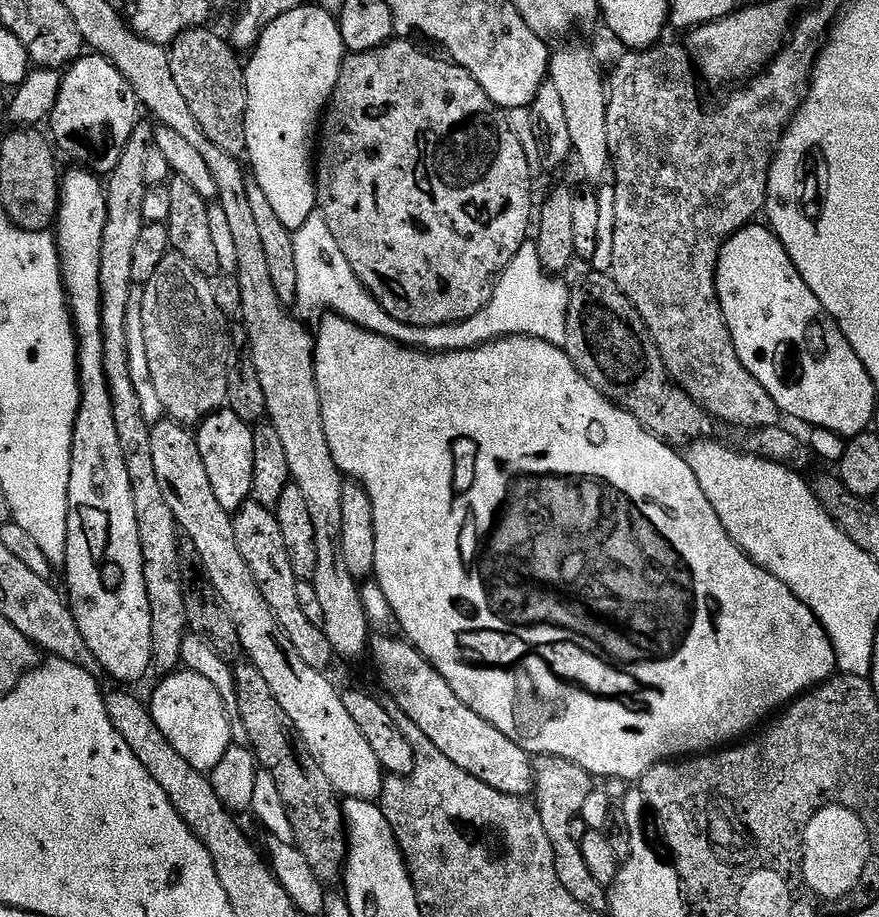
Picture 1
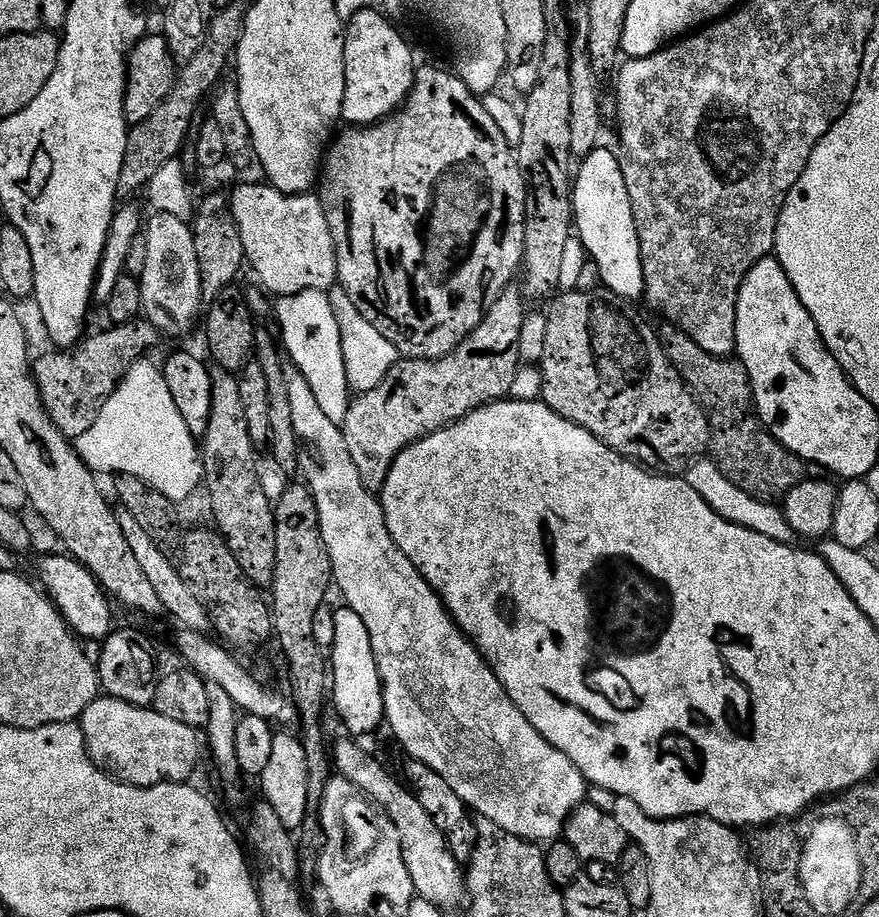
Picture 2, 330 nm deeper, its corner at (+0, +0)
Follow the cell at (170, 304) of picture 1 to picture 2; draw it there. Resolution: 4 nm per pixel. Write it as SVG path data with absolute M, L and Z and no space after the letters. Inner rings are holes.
M161 212L149 217L142 232L146 238L146 270L142 270L138 278L144 307L142 316L165 337L184 336L195 326L199 316L201 319L204 300L198 250L194 250L192 224Z

